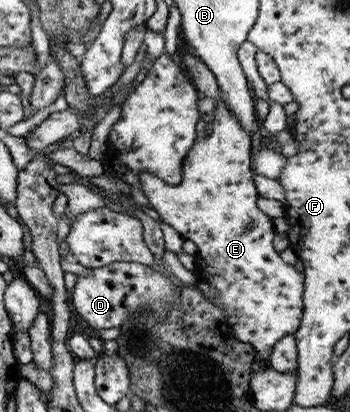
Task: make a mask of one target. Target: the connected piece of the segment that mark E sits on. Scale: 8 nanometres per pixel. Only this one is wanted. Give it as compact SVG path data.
M180 43L181 51L176 53L176 61L190 78L191 84L199 95L208 97L216 103L216 110L212 114L211 124L202 141L195 142L186 157L180 163L181 181L176 186L160 181L157 176L147 171L137 173L141 191L148 199L161 220L173 228L184 240L191 240L195 244L194 264L192 269L199 274L198 281L207 282L218 291L216 303L220 310L225 310L225 322L231 330L231 336L238 342L248 343L256 352L255 361L266 368L269 354L278 339L284 335L292 335L299 327L302 314L303 275L298 273L292 265L280 259L272 247L272 237L275 234L273 220L268 218L256 207L256 189L250 175L249 153L251 150L250 135L238 126L238 120L228 114L226 105L220 102L218 86L211 70L197 57L190 54L188 44Z

